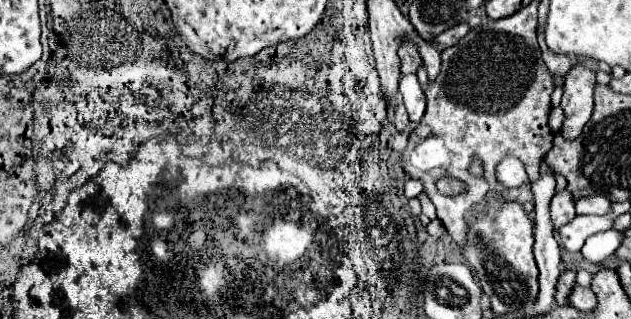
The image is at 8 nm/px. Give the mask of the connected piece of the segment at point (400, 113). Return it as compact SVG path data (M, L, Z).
M400 103L394 111L394 125L398 131L404 131L406 125L408 125L408 113L406 113L406 107Z

